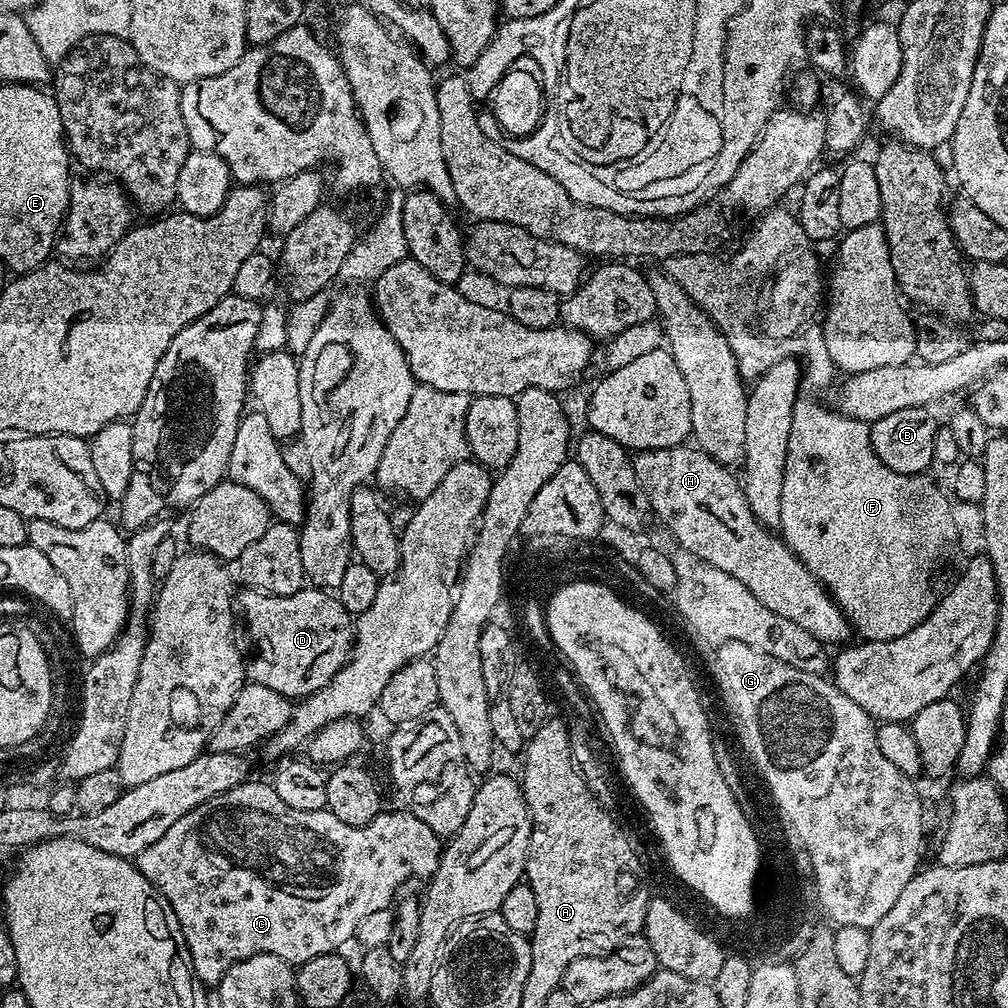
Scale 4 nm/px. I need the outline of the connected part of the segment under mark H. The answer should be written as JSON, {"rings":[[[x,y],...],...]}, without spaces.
{"rings":[[[688,447],[649,448],[632,456],[654,516],[672,531],[681,549],[738,578],[767,609],[802,626],[825,646],[843,645],[854,629],[828,589],[775,531],[760,524],[747,505],[737,473],[700,448]]]}

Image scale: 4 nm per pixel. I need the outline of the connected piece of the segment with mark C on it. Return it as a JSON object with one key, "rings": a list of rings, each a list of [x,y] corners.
{"rings":[[[252,778],[217,796],[210,797],[198,806],[194,806],[186,814],[182,814],[156,842],[137,853],[134,857],[134,863],[136,869],[156,887],[160,899],[164,901],[167,911],[178,929],[183,951],[186,953],[186,959],[195,979],[201,985],[209,984],[212,986],[224,975],[224,970],[228,965],[236,963],[237,960],[245,960],[258,952],[277,956],[296,966],[305,964],[310,958],[321,956],[323,952],[336,952],[339,949],[339,944],[353,939],[358,922],[362,918],[366,918],[366,914],[374,914],[374,910],[389,907],[392,892],[398,891],[411,876],[431,878],[440,865],[441,837],[437,836],[434,830],[430,830],[430,826],[426,826],[426,822],[422,822],[422,818],[414,818],[414,814],[410,814],[407,810],[399,811],[381,810],[377,812],[370,823],[363,824],[361,828],[346,826],[346,822],[334,818],[334,814],[324,808],[306,810],[305,812],[292,810],[286,806],[285,802],[282,802],[281,798],[278,798],[271,783],[259,784],[255,778]]]}

